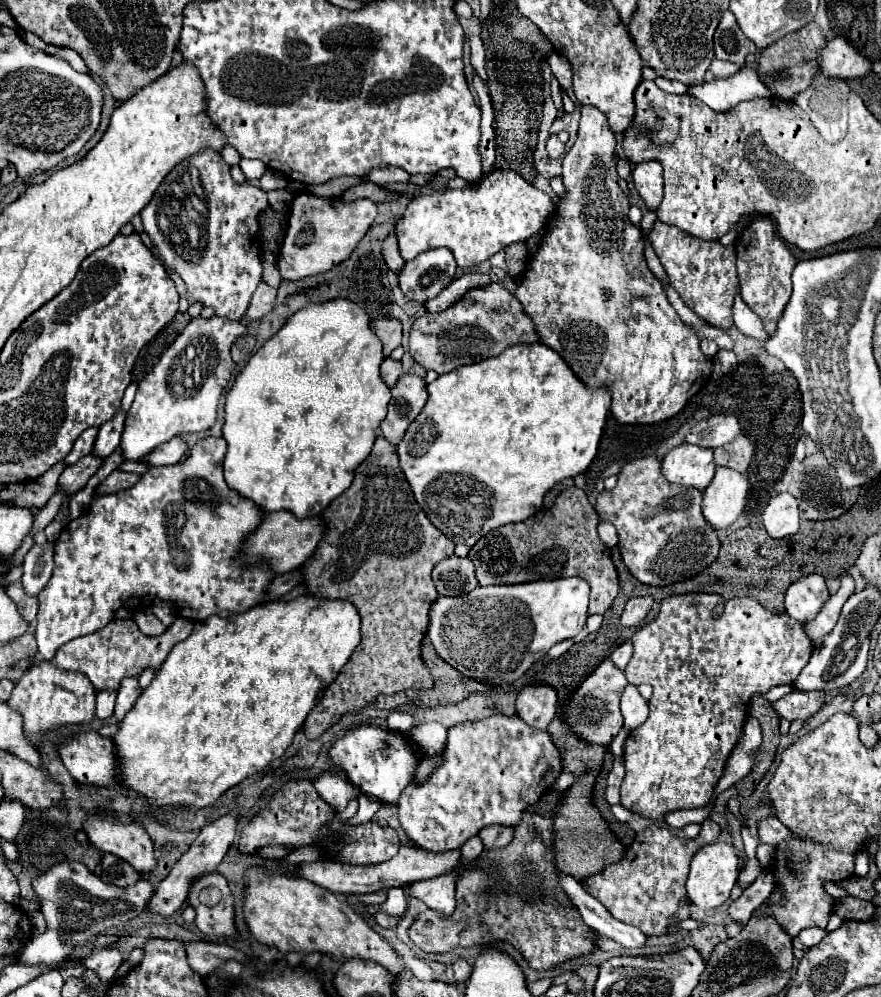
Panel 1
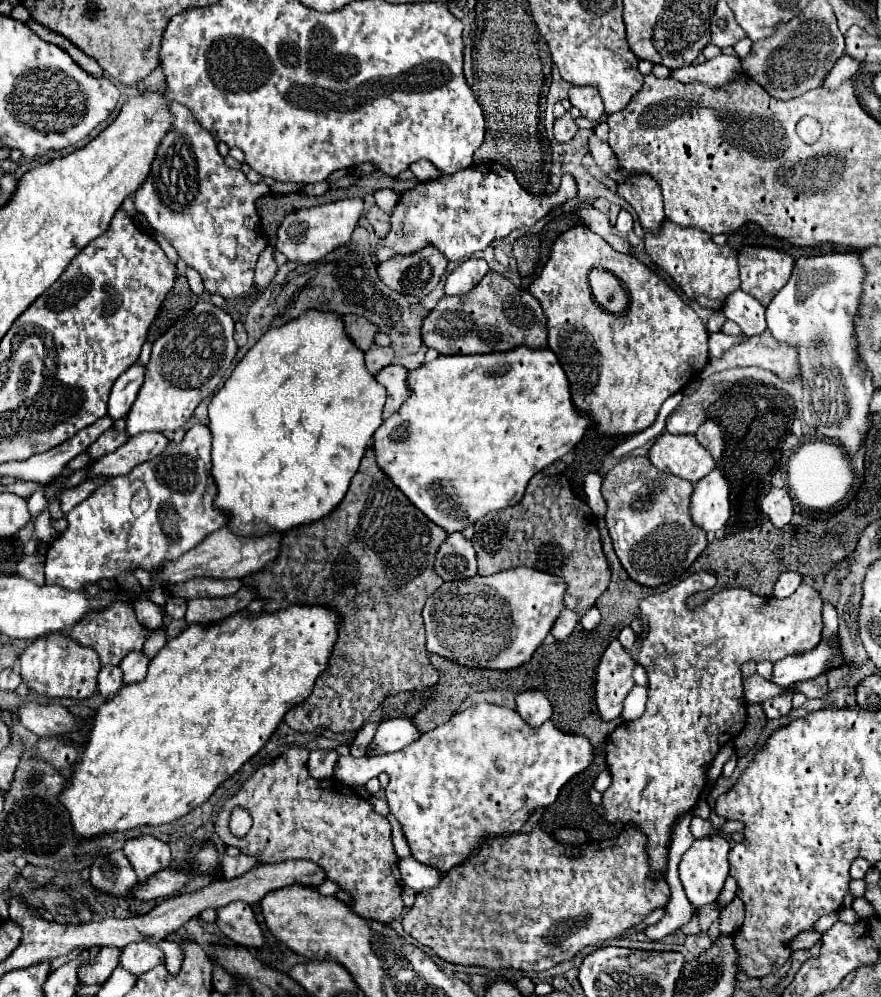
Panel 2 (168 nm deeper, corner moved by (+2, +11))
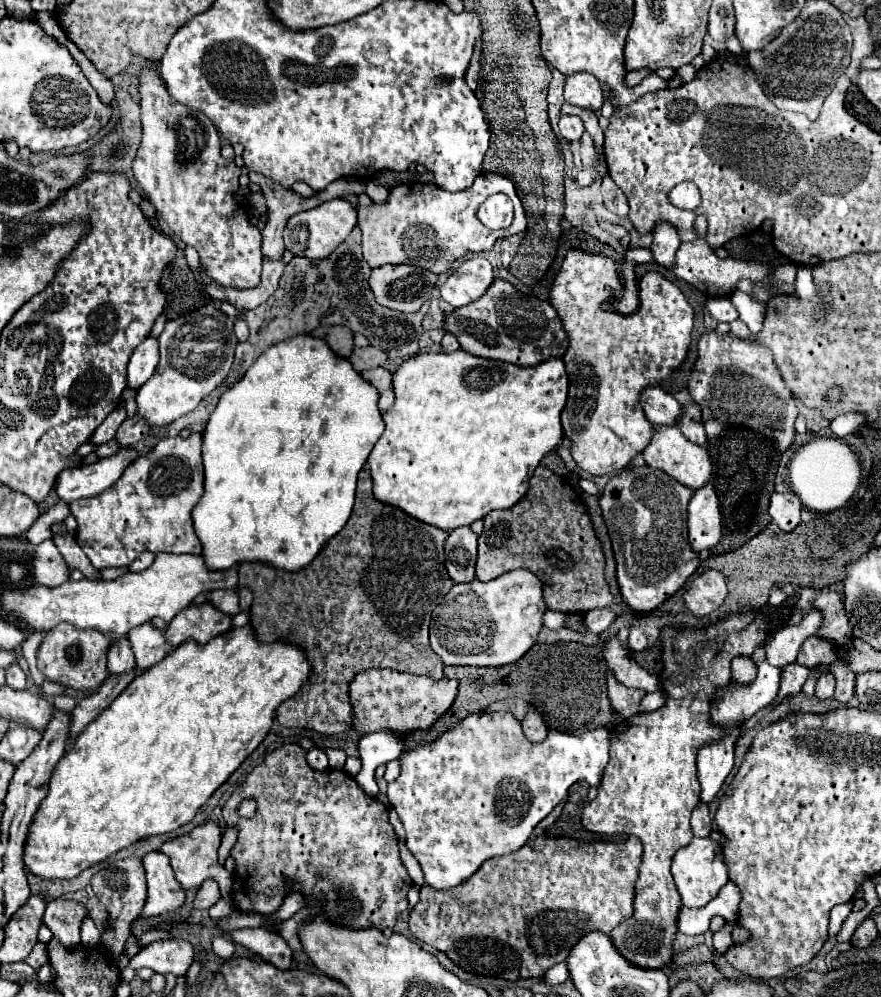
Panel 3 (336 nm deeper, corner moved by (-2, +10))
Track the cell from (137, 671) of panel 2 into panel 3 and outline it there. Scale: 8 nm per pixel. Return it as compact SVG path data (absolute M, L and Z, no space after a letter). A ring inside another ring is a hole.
M144 622L128 632L128 638L132 642L132 650L136 654L136 666L138 668L150 668L164 660L166 656L166 638L164 632L154 628L150 622Z

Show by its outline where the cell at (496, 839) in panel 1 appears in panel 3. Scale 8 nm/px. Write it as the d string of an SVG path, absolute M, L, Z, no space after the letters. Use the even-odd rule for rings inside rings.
M538 836L520 850L486 860L478 872L450 890L420 888L420 902L410 912L410 932L424 944L444 952L466 972L504 980L540 978L554 964L568 958L572 942L588 930L610 932L620 920L632 916L634 884L642 858L642 842L628 836L624 842L578 842L572 838Z

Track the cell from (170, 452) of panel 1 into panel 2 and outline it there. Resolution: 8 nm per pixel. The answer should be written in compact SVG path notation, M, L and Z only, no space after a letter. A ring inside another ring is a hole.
M140 433L130 437L122 447L102 457L90 465L90 477L118 477L132 471L134 465L158 457L166 445L168 437L164 433Z

